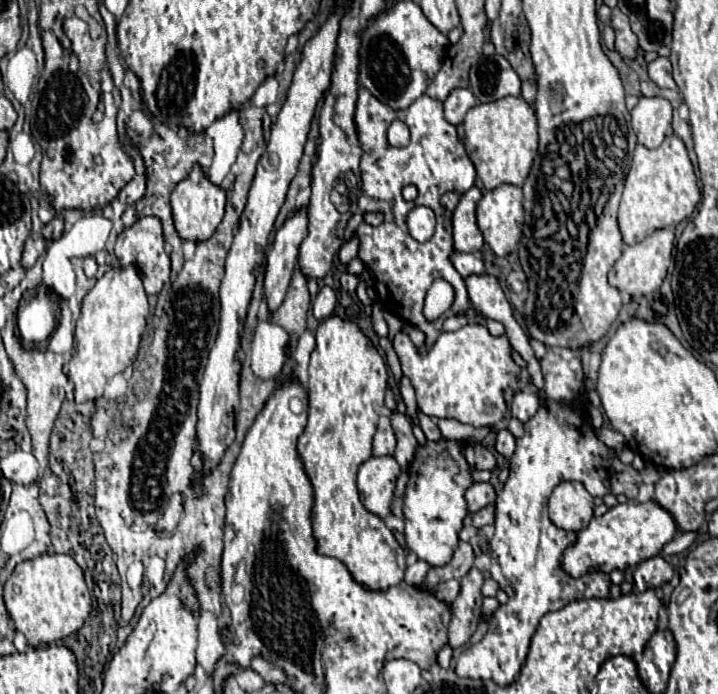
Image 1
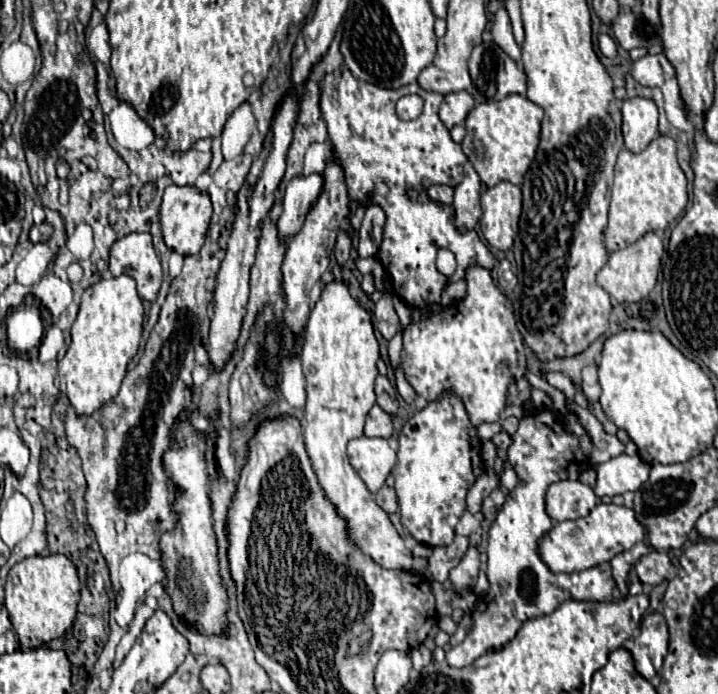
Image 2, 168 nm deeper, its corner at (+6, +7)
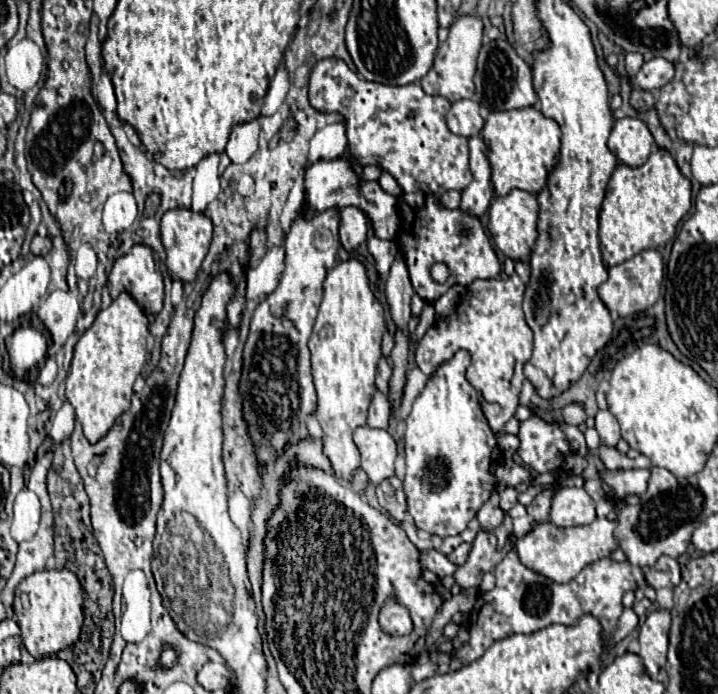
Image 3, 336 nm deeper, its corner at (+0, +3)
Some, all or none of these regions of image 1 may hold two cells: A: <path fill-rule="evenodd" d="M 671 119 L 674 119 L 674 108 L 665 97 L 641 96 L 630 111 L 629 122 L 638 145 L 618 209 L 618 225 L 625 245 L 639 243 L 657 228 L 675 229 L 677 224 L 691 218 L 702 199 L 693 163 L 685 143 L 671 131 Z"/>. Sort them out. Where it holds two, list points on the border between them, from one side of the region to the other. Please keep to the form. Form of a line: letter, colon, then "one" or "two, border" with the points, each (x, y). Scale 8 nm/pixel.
A: two, border (671, 131), (654, 148), (638, 144)

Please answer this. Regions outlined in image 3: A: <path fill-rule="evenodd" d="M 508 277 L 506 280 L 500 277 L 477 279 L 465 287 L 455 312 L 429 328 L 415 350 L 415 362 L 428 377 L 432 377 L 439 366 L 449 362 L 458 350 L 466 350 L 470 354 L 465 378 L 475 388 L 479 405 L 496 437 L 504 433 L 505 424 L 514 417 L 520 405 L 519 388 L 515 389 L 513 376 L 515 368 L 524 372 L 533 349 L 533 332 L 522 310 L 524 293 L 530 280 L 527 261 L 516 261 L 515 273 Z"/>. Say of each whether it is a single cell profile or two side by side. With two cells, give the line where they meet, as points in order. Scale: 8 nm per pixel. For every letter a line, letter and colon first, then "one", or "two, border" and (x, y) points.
A: one

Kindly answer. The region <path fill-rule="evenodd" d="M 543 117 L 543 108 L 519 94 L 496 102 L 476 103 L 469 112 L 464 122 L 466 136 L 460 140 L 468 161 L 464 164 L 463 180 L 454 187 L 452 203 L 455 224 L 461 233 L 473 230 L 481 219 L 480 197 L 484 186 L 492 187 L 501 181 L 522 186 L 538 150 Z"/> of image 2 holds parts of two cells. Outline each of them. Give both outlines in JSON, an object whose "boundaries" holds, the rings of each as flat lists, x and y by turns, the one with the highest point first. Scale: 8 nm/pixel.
{"boundaries":[[[511,94,503,100,474,105,464,122,466,136,460,141,483,186,492,187,501,181,522,186,538,150,543,117,543,108,527,99,526,95]],[[471,161,464,164,464,178,454,187,453,208,455,209,456,227,465,233,473,230,481,219,480,197,483,191,482,180]]]}

